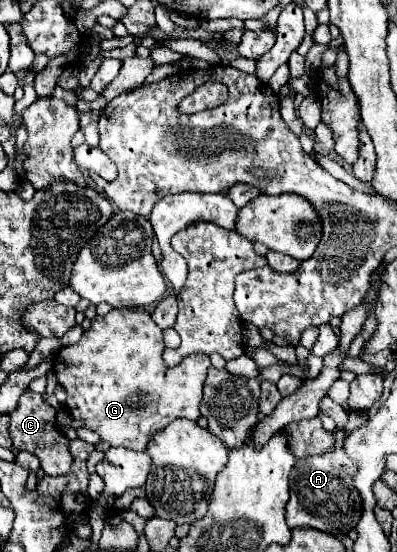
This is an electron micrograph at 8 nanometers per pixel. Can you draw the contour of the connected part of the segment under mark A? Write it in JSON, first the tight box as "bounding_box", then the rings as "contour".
{"bounding_box":[287,448,361,536],"contour":[[[333,448],[323,456],[309,456],[297,460],[289,476],[291,498],[287,502],[287,524],[289,528],[311,526],[321,532],[335,536],[347,536],[349,530],[357,526],[361,516],[361,496],[353,488],[353,460],[349,460],[343,448]]]}

